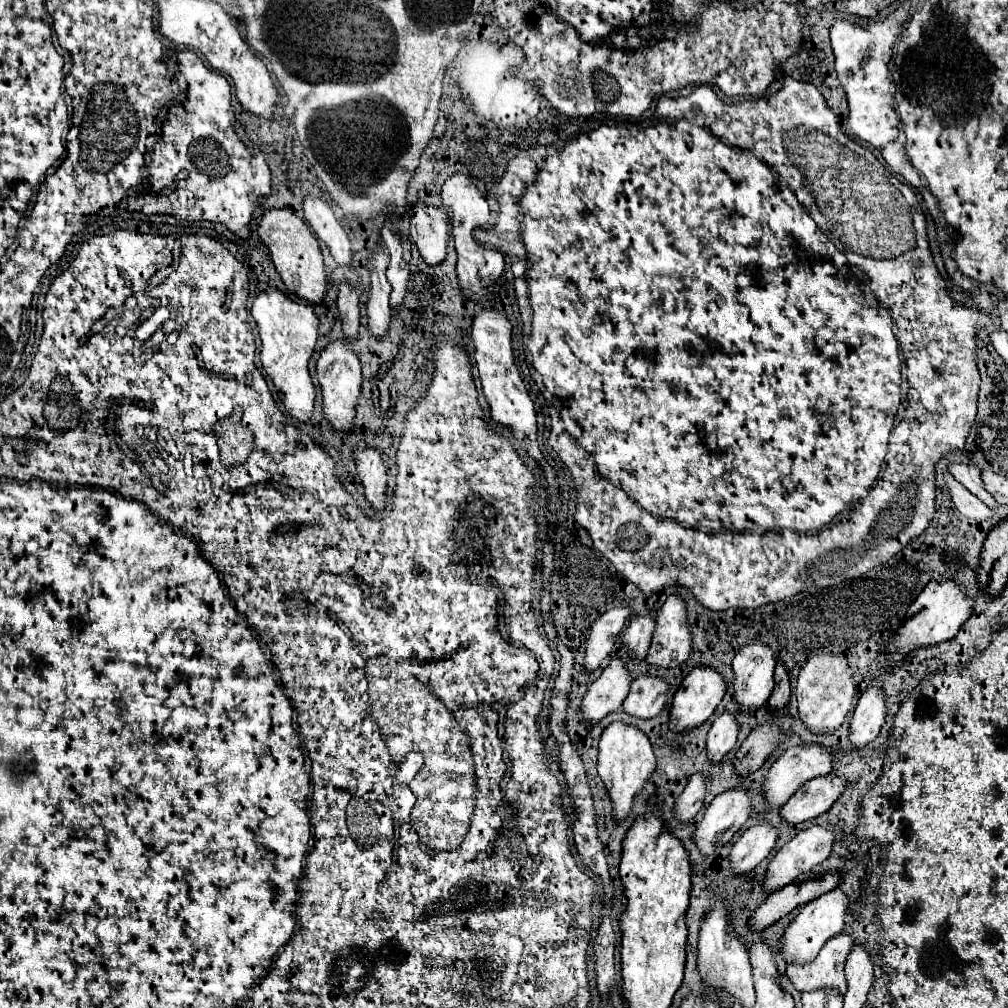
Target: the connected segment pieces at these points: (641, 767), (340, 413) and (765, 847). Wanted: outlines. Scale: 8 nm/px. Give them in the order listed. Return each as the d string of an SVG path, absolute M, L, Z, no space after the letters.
M612 722L604 728L600 736L600 752L598 752L598 774L604 780L610 800L614 804L612 816L616 820L628 818L632 808L632 798L640 792L642 784L648 780L648 776L656 768L656 758L650 746L648 736L634 726L628 726L624 722Z
M336 338L332 340L318 358L316 364L316 372L318 372L318 380L322 386L322 396L324 396L324 412L326 418L330 420L330 424L340 430L340 432L348 432L354 424L354 406L358 404L358 394L360 394L360 382L362 382L362 374L360 374L360 360L358 354L352 350L352 344L344 338Z
M760 822L748 828L732 846L730 866L734 872L750 872L754 870L772 850L776 840L780 838L780 830L772 822Z

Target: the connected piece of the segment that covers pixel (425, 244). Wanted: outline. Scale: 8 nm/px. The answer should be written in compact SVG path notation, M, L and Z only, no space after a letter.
M416 204L414 216L410 220L410 236L416 242L422 258L428 264L440 264L446 258L446 244L448 244L448 234L450 234L450 214L448 208L432 206L432 204Z

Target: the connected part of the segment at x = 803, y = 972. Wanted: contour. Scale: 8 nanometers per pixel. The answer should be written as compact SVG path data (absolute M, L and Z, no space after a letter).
M852 936L830 938L820 954L808 964L788 964L786 974L800 992L816 988L836 988L840 994L846 992L844 962L854 946Z

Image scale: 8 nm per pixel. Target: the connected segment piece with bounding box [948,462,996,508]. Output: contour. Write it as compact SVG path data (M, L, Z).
M950 462L948 472L954 474L954 478L956 478L962 486L966 486L974 496L978 496L986 506L990 506L990 508L996 506L996 500L984 490L984 484L982 484L978 466L974 466L974 464L964 464L964 462Z

